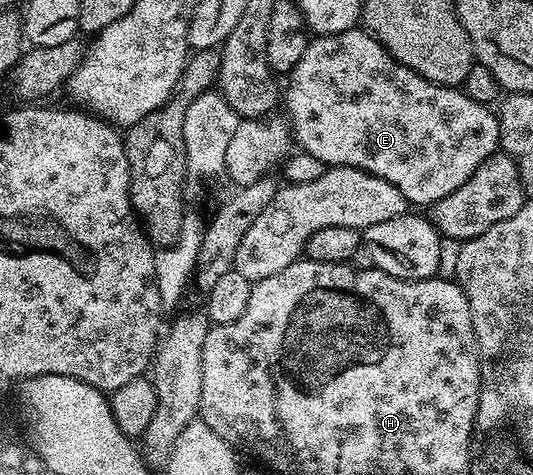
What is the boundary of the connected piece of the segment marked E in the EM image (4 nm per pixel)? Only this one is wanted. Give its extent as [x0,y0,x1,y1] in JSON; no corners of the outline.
[285,28,500,208]

